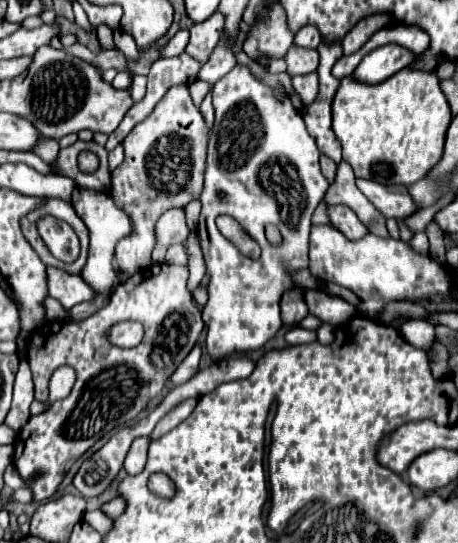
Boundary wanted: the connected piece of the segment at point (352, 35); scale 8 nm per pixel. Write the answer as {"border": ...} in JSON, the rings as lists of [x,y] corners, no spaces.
{"border":[[[368,16],[366,20],[362,20],[352,32],[348,32],[344,36],[344,40],[342,40],[344,54],[356,52],[376,30],[384,28],[386,24],[390,24],[390,16]]]}

